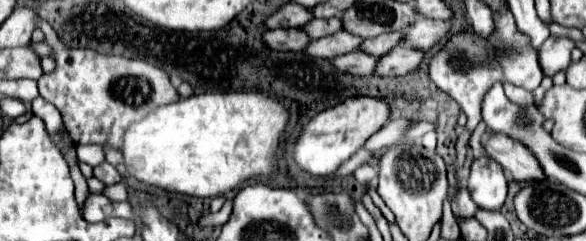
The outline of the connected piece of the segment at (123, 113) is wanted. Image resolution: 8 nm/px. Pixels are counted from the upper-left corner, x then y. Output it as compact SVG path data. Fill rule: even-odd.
M36 19L36 27L44 31L46 43L54 49L56 71L38 79L40 97L52 103L60 113L68 137L74 145L110 145L122 149L124 133L128 127L162 105L180 99L178 91L170 85L164 69L140 59L120 55L104 55L92 49L72 49L58 41L56 31L48 21Z

